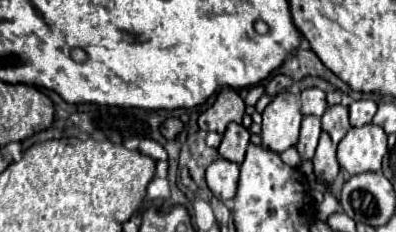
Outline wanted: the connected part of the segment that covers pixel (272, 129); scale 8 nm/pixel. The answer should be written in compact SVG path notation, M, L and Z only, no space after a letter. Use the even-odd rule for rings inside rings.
M284 90L262 112L262 144L274 152L284 152L298 142L300 134L300 100Z

